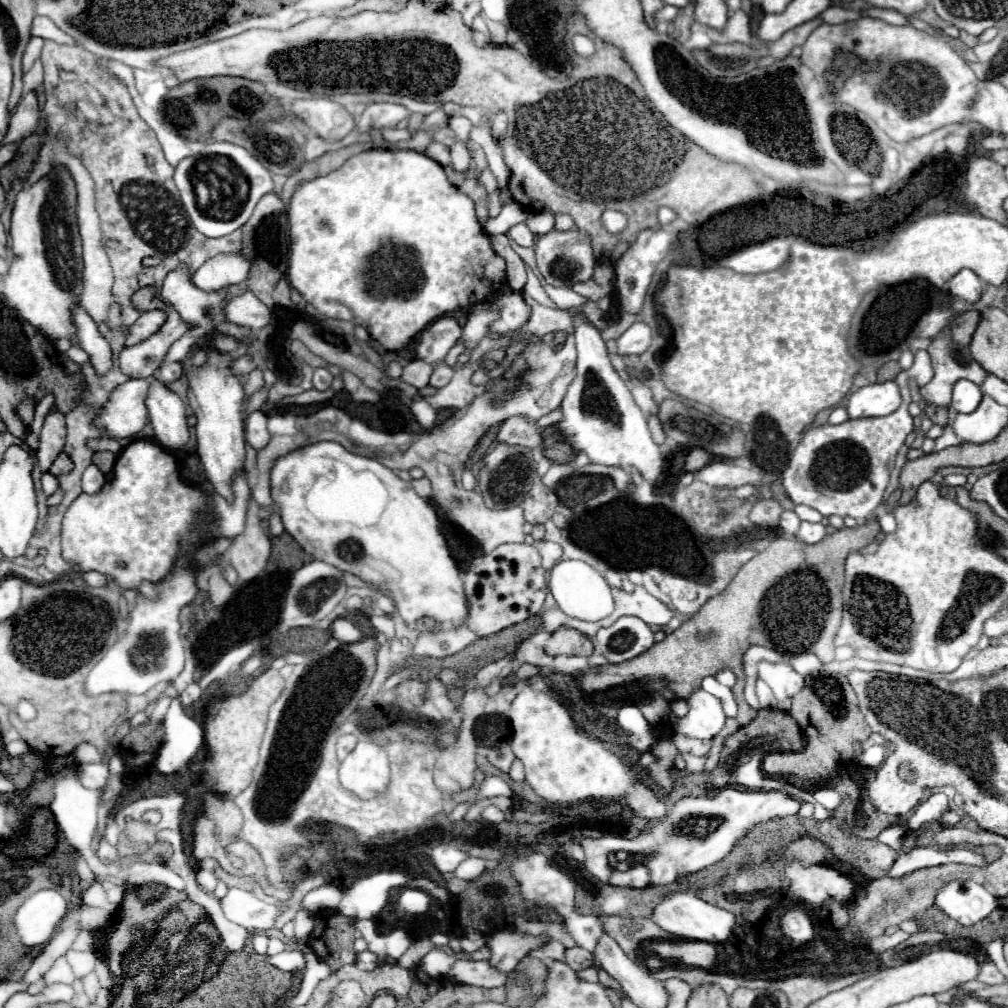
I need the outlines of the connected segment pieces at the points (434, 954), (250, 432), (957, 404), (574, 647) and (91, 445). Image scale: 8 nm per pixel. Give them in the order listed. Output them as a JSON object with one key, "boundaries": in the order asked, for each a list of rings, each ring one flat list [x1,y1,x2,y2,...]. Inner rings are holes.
{"boundaries":[[[430,951,422,957,420,967,430,977,444,977,450,971,450,963,454,963,454,959,466,959,464,951,456,951,456,955,448,955,442,951]],[[254,411,250,413,246,421,246,443,252,449,262,449,270,441,270,433,266,429,266,413,264,411]],[[960,379,954,385,952,391,952,407,958,413,972,413,982,401,982,391,976,383,968,381,968,379]],[[560,627,550,635,544,651,548,655,584,655,584,657,588,657,588,655,592,655,594,647,592,647,592,641,584,633,580,633,576,629]],[[102,437,102,439,90,439,86,445,88,445,88,449,92,449,94,453,96,453,96,451,112,451,112,453,118,453,118,451,120,451,118,441,116,441,116,439,106,439,106,437]]]}

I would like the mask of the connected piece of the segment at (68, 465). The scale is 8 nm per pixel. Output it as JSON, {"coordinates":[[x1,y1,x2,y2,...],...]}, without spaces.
{"coordinates":[[58,455,58,459,54,461,54,465,50,467,50,473,52,475,62,475,62,473,68,473,72,469,72,461,68,455]]}

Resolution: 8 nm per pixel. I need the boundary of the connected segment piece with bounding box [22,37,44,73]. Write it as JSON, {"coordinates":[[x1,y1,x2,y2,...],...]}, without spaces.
{"coordinates":[[32,37,28,47,26,47,26,53,24,53,24,59,22,59,22,67,24,67,24,73,32,67,32,63,38,59,40,51,42,51,42,43,44,39,38,39,38,37]]}

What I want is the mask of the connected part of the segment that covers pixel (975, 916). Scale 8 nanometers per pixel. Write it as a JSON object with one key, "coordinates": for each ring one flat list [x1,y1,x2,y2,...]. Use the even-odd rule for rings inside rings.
{"coordinates":[[954,881,936,895,936,905,960,925,974,925,986,919,1000,903,982,885,974,881]]}

